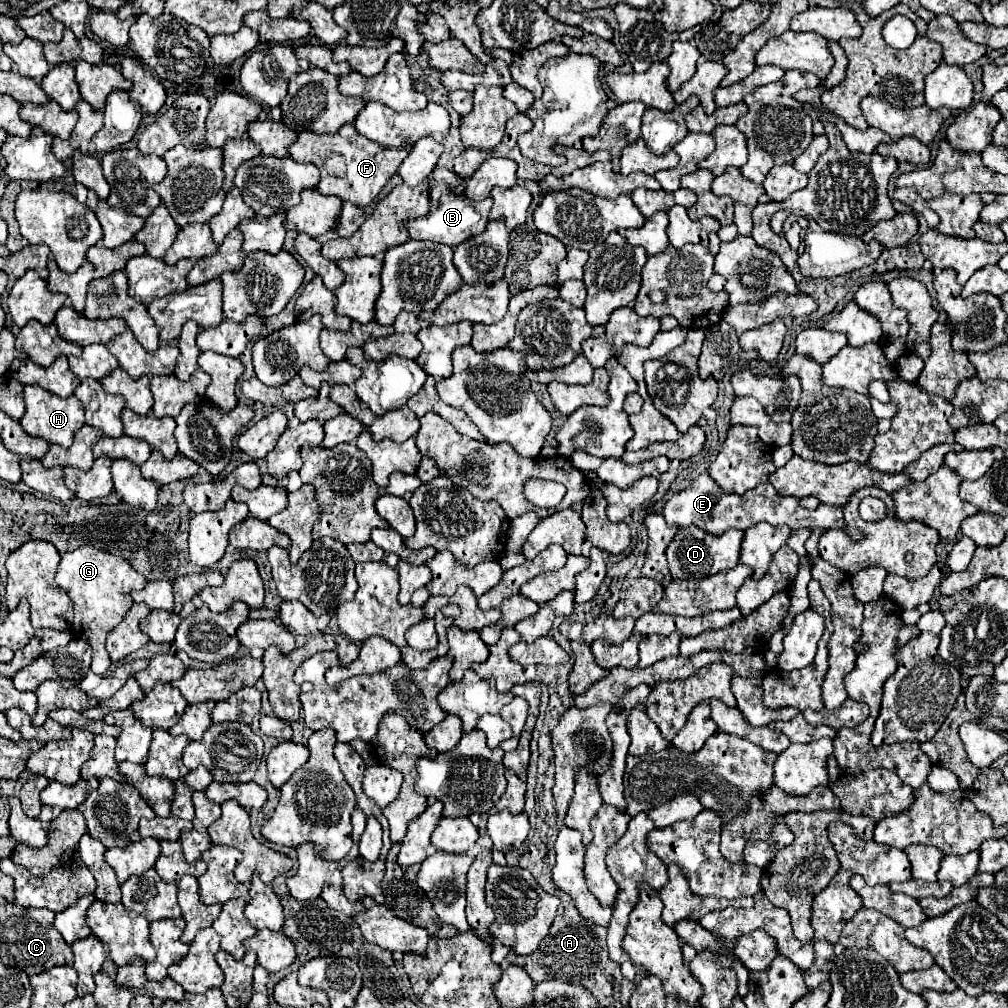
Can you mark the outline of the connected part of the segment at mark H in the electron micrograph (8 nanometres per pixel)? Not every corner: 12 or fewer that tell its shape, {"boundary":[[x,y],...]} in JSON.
{"boundary":[[27,385],[21,427],[69,447],[85,425],[83,403]]}

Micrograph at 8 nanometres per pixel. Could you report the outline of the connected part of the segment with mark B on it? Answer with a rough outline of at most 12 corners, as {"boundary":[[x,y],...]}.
{"boundary":[[431,181],[431,213],[411,239],[457,247],[485,231],[491,199],[455,197]]}

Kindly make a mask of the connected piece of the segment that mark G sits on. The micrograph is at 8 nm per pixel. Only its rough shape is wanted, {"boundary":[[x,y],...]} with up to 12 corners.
{"boundary":[[83,545],[63,553],[55,583],[75,605],[75,635],[105,675],[105,637],[143,589],[123,557]]}

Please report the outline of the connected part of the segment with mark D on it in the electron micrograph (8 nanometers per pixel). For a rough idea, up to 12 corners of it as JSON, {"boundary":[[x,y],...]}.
{"boundary":[[679,529],[667,547],[673,579],[739,563],[743,535]]}

